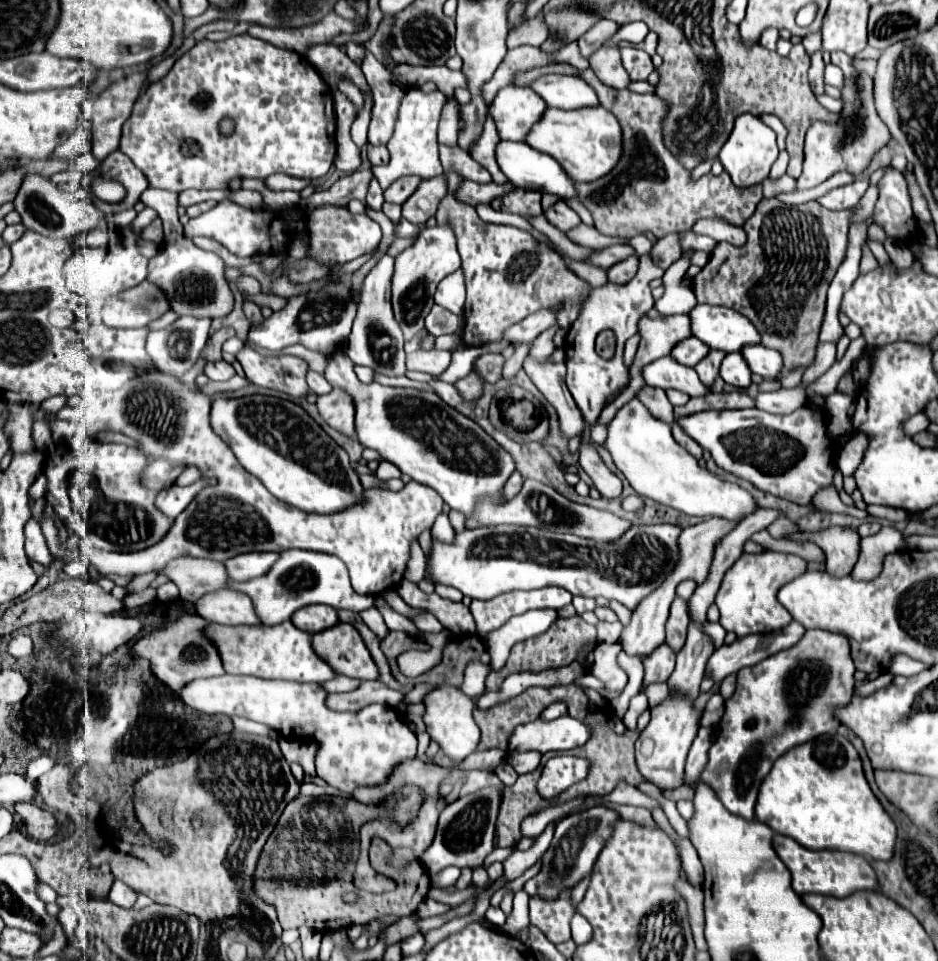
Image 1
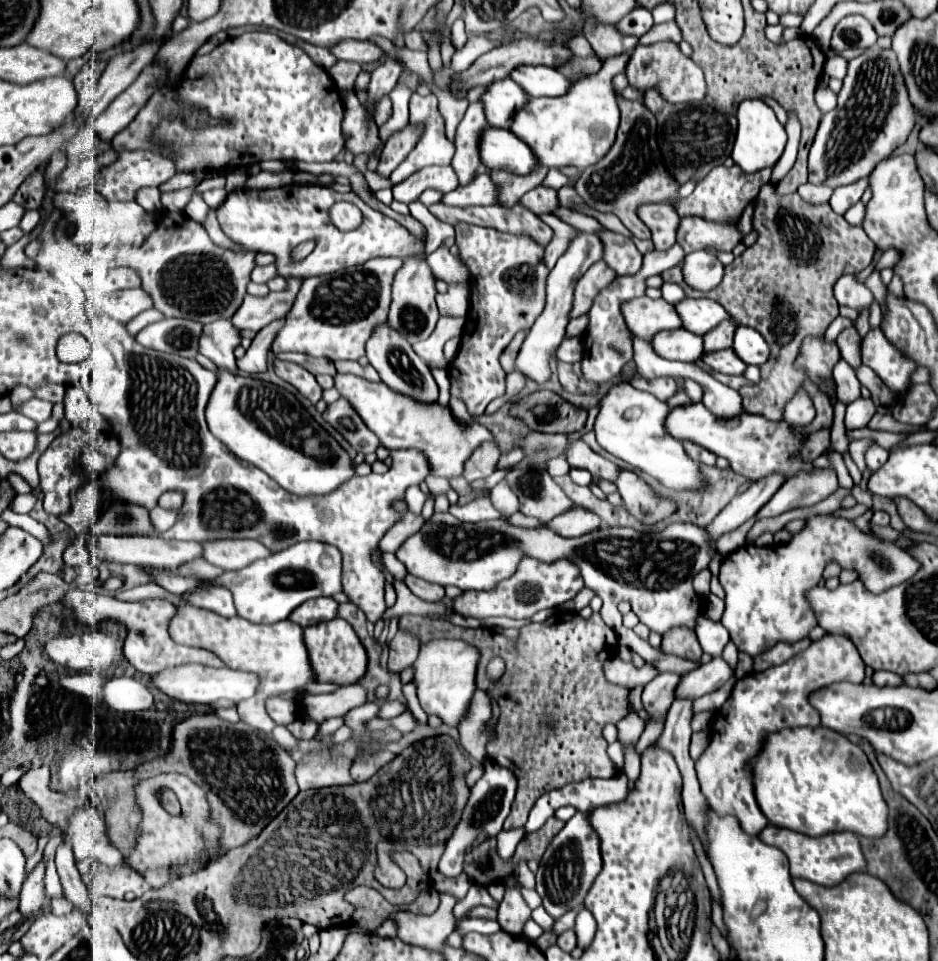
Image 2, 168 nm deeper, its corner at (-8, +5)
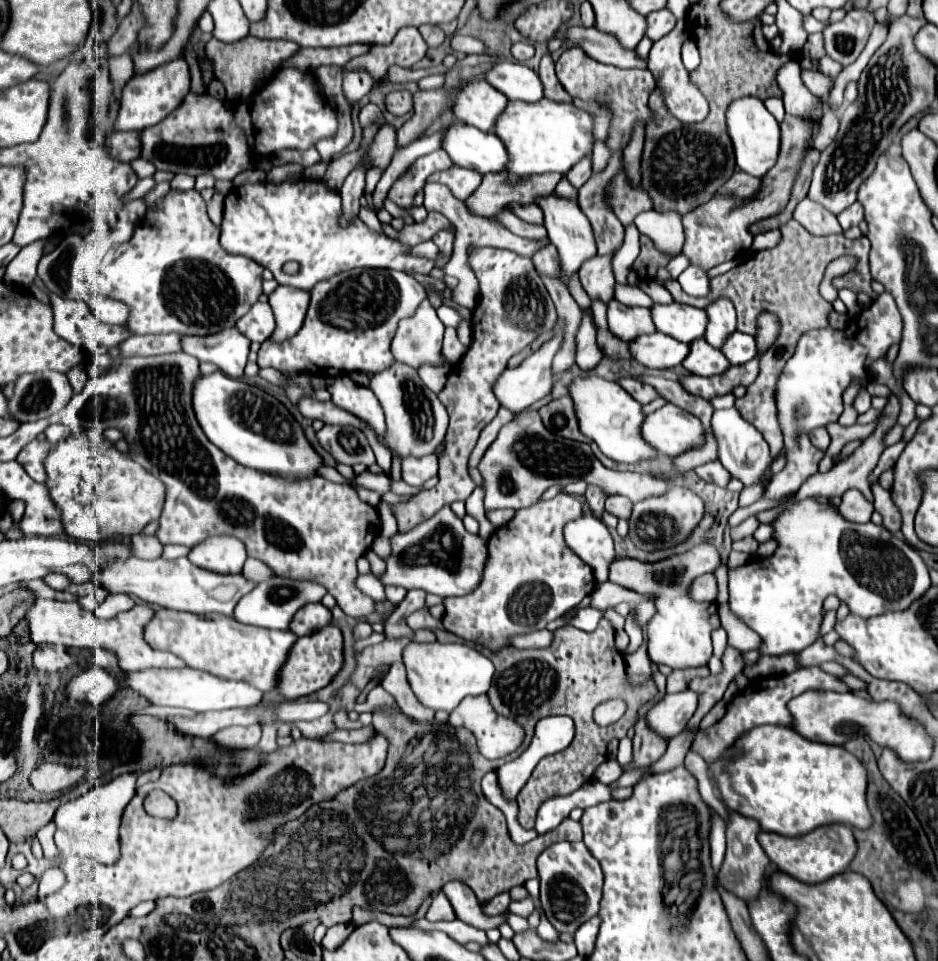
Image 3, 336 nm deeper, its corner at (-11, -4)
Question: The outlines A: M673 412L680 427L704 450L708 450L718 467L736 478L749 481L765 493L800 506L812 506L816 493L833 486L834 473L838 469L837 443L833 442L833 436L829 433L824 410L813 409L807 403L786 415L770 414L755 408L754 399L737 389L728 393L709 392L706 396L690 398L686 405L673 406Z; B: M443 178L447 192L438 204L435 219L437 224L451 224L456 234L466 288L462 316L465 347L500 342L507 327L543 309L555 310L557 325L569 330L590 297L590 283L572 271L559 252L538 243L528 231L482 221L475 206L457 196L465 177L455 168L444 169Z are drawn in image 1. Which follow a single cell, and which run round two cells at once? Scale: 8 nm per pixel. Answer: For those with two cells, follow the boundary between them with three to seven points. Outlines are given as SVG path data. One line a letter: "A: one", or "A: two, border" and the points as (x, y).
A: two, border (754, 408), (707, 409), (676, 418)
B: one

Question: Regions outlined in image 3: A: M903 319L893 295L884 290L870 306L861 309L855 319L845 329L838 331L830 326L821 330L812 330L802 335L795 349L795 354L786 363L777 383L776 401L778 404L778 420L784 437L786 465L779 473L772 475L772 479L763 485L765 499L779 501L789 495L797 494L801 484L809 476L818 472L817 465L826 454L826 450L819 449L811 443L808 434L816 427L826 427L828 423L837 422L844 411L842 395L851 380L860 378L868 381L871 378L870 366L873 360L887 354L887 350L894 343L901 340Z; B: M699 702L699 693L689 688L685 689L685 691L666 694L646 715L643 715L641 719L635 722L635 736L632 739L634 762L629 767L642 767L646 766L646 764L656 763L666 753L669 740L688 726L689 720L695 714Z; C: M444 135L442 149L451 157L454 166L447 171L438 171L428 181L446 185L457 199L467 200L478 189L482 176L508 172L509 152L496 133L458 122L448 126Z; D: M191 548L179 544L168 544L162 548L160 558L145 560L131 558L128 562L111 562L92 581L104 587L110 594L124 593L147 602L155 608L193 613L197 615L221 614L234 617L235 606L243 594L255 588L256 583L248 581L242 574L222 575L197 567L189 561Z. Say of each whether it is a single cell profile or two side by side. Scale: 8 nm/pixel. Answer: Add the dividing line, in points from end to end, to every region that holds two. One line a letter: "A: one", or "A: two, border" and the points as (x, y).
A: one
B: two, border (646, 715), (648, 724), (668, 740)
C: two, border (454, 166), (463, 166), (475, 170), (481, 176)
D: two, border (160, 558), (174, 559), (180, 556), (187, 558)

